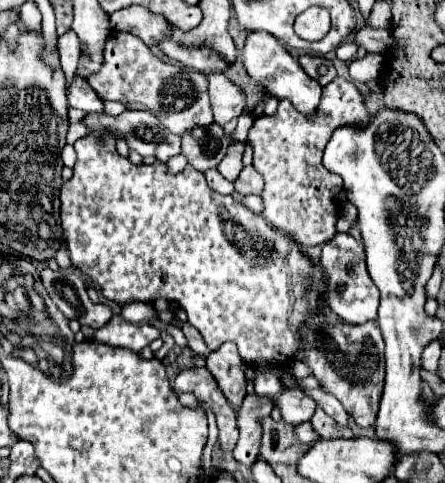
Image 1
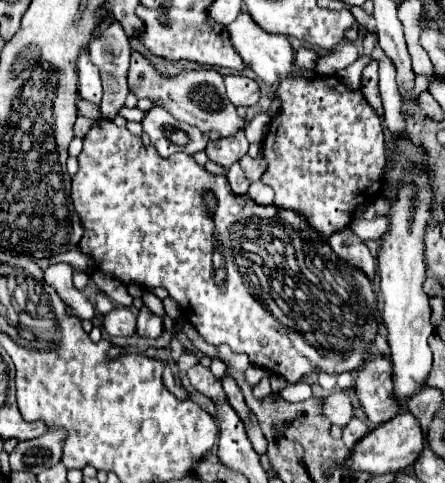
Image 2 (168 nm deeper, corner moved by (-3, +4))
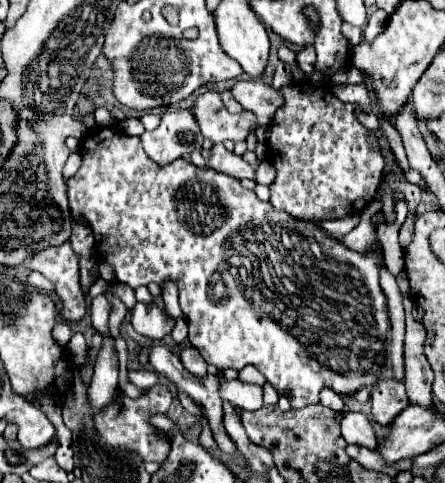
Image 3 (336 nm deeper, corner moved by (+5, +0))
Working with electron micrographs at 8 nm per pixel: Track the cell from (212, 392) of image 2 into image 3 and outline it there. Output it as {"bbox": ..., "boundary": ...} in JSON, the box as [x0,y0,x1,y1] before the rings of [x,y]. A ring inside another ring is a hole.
{"bbox":[180,348,206,376],"boundary":[[[188,348],[188,350],[182,350],[180,352],[180,360],[182,360],[182,364],[184,364],[184,368],[188,370],[188,372],[192,372],[194,376],[206,376],[206,362],[204,362],[204,358],[192,348]]]}

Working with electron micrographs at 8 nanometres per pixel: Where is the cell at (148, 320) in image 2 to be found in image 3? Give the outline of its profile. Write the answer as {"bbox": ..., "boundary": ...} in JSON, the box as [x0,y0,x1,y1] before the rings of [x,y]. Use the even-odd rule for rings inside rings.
{"bbox":[132,302,172,340],"boundary":[[[138,302],[132,308],[132,326],[138,334],[152,338],[152,340],[162,340],[164,336],[170,334],[172,330],[172,320],[160,310],[160,306],[148,306]]]}

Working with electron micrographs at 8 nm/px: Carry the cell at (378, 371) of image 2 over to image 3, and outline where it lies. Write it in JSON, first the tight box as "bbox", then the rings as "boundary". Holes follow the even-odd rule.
{"bbox":[370,380,408,426],"boundary":[[[378,380],[370,392],[370,404],[372,404],[372,420],[382,426],[388,426],[408,406],[404,382]]]}

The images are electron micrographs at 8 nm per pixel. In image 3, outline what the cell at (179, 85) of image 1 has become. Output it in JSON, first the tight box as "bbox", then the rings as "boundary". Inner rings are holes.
{"bbox":[190,90,256,144],"boundary":[[[206,90],[200,94],[190,110],[202,130],[202,136],[214,144],[226,140],[240,142],[246,140],[252,130],[256,130],[256,118],[252,112],[244,110],[238,116],[230,114],[222,104],[220,92],[216,90]]]}

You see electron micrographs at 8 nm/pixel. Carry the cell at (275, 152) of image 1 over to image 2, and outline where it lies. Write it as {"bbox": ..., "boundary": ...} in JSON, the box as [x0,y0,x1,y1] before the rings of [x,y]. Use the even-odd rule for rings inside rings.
{"bbox":[262,76,384,238],"boundary":[[[318,76],[316,80],[288,78],[278,84],[276,94],[282,100],[278,114],[270,120],[268,134],[264,138],[262,156],[268,160],[268,170],[262,182],[274,190],[274,204],[306,216],[308,224],[328,238],[350,224],[354,210],[360,204],[372,204],[380,196],[384,180],[384,134],[376,110],[364,100],[362,92],[350,92],[336,76]]]}

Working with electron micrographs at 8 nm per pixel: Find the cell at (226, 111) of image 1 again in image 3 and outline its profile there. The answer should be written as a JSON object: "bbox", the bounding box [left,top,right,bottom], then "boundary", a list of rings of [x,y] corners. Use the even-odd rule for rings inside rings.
{"bbox":[230,80,280,127],"boundary":[[[240,80],[230,88],[232,96],[242,104],[244,110],[256,114],[258,127],[268,126],[280,106],[280,92],[272,90],[268,84],[260,80]]]}

